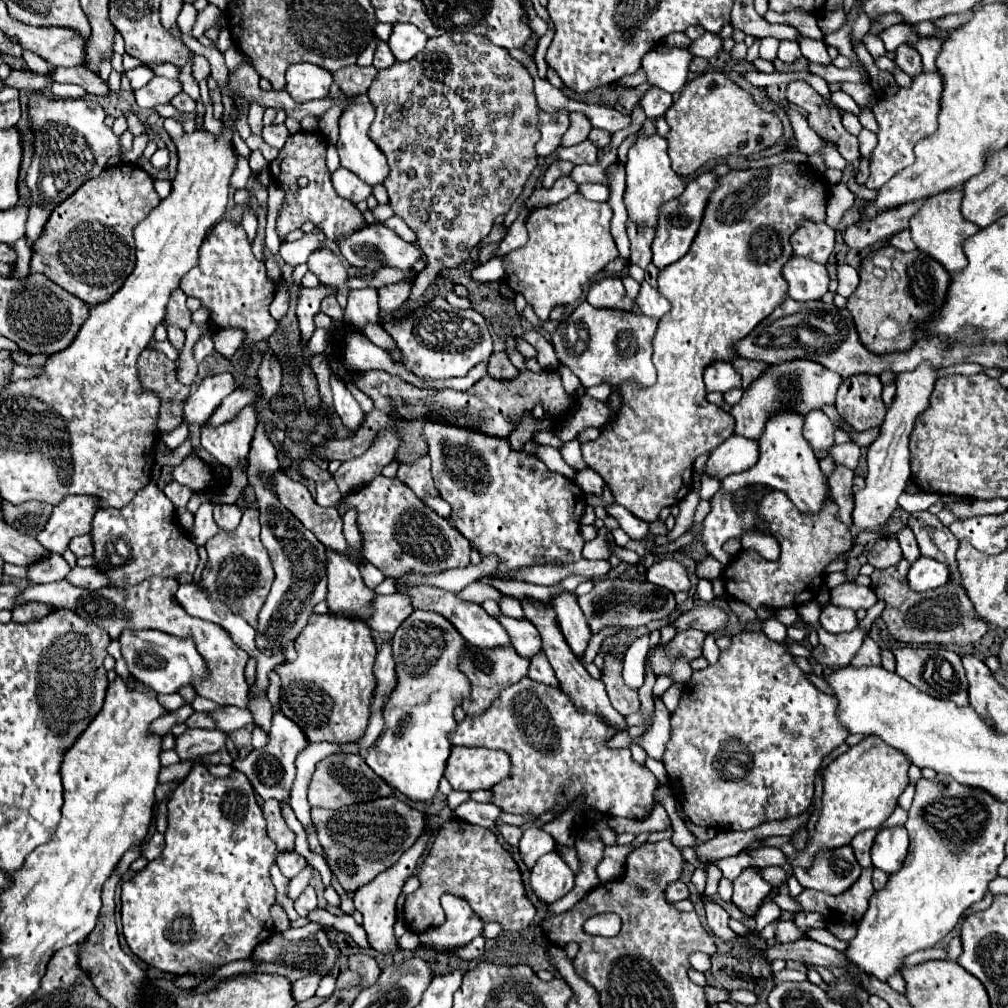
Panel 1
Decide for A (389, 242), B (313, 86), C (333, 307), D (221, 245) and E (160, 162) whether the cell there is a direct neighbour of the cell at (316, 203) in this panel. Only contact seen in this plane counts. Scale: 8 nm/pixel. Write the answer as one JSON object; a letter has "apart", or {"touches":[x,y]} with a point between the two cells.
{"A":{"touches":[350,234]},"B":"apart","C":"apart","D":"apart","E":"apart"}

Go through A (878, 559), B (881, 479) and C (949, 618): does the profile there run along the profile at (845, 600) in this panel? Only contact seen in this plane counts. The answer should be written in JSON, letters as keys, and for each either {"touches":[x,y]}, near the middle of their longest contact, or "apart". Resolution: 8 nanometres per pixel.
{"A":"apart","B":"apart","C":{"touches":[874,592]}}

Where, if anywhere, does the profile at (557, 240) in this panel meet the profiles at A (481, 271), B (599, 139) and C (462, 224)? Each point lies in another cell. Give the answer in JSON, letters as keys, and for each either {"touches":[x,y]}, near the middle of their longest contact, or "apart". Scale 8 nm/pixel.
{"A":{"touches":[505,267]},"B":"apart","C":"apart"}

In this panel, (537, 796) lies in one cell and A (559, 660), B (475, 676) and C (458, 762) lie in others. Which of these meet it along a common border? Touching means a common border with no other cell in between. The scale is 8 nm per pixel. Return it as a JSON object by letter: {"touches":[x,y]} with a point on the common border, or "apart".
{"A":{"touches":[586,712]},"B":{"touches":[497,697]},"C":{"touches":[510,761]}}

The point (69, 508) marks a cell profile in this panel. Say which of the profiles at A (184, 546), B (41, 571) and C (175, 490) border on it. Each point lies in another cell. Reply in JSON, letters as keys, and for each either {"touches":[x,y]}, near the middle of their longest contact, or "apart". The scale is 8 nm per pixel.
{"A":{"touches":[92,520]},"B":{"touches":[56,552]},"C":"apart"}

